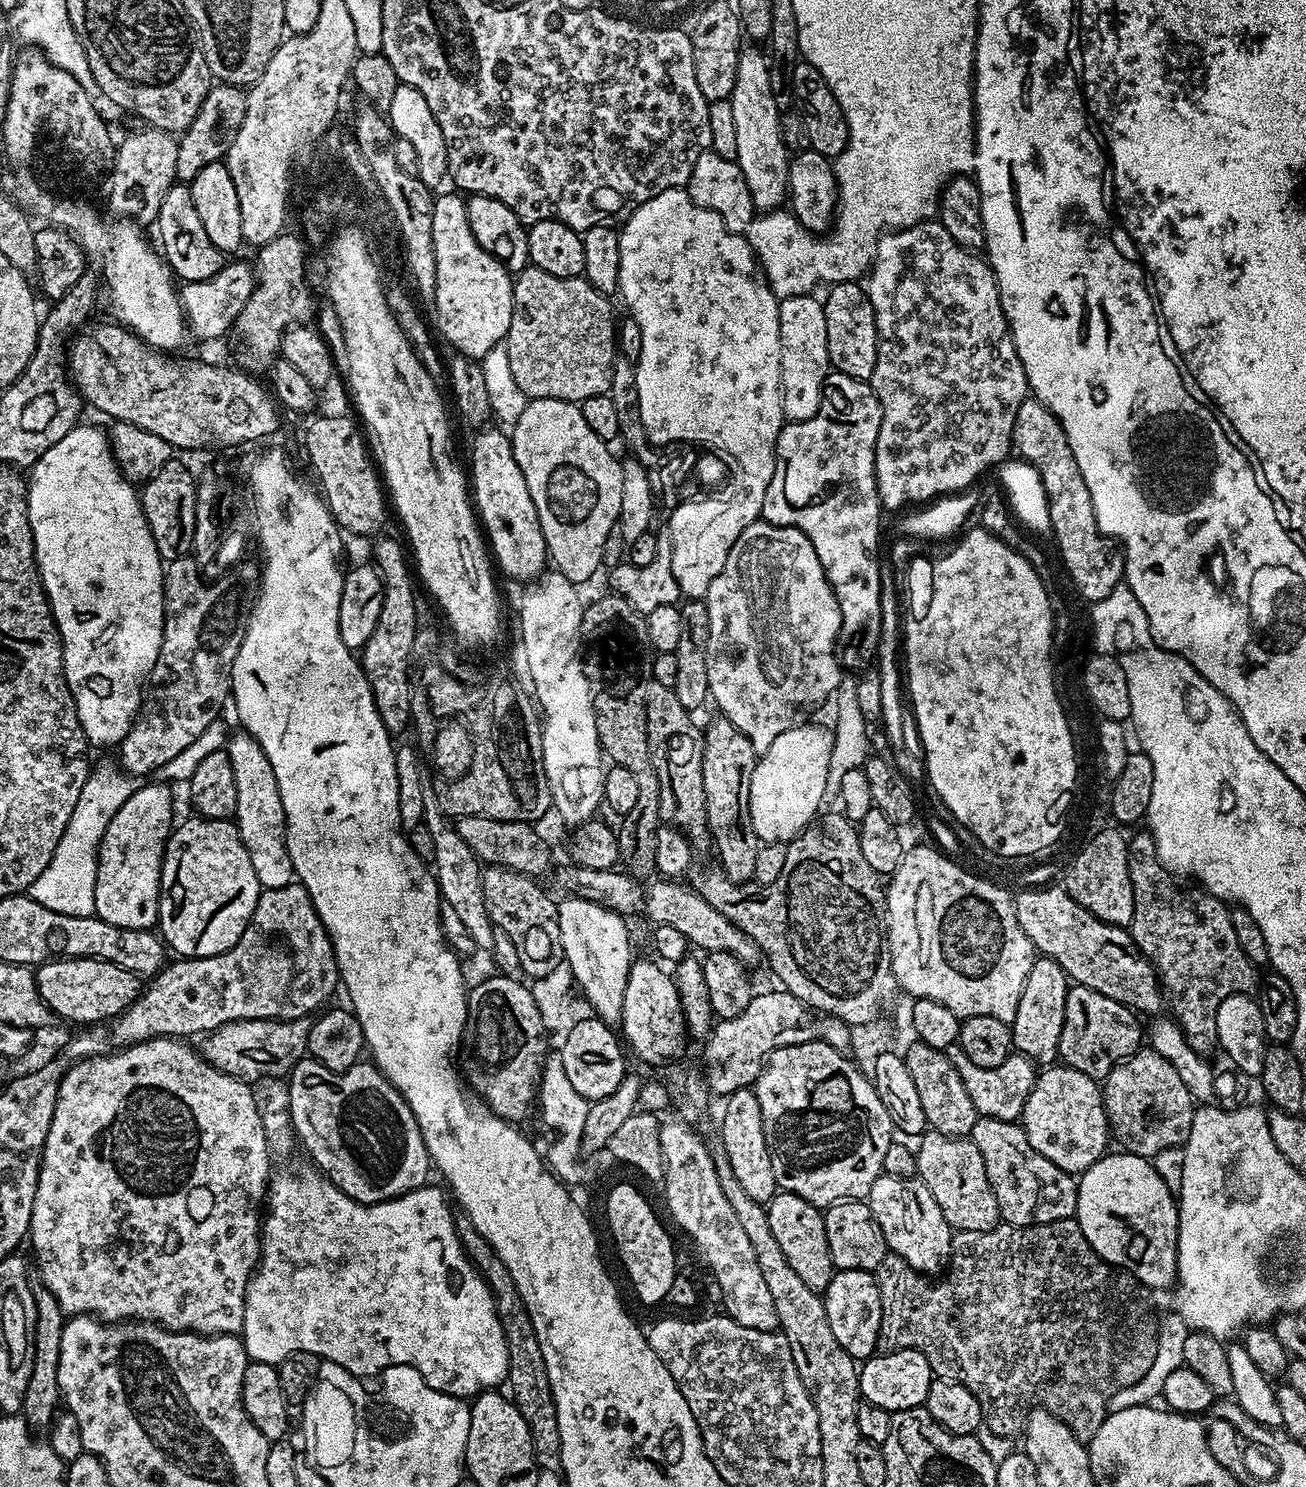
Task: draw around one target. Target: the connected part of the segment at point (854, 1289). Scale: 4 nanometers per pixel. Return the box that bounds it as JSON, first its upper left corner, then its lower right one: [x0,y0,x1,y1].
[822,1268,884,1362]

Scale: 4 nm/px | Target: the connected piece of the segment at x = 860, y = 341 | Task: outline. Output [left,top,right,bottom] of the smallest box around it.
[823,283,878,381]

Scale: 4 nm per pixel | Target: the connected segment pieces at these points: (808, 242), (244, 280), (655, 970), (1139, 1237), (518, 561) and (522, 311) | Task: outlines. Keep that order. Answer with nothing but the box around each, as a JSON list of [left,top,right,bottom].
[[746,210,832,300],[178,263,256,340],[618,959,686,1064],[1074,1150,1168,1290],[470,427,550,582],[506,266,618,402]]

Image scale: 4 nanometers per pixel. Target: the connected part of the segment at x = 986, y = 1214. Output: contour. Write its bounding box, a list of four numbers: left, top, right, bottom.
[915,1131,1001,1232]

